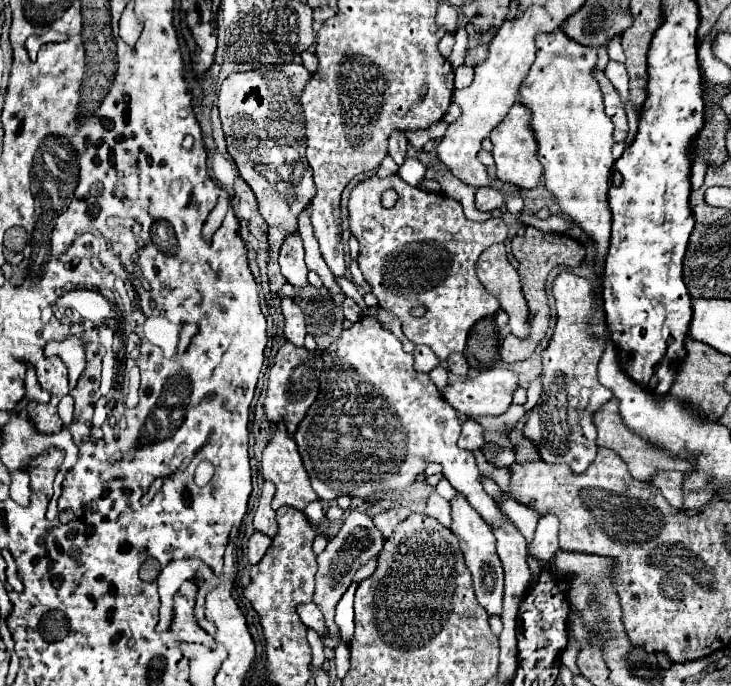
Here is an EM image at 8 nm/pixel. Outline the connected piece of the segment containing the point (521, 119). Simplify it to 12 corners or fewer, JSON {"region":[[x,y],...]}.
{"region":[[514,104],[490,134],[496,178],[532,190],[542,164],[530,110]]}

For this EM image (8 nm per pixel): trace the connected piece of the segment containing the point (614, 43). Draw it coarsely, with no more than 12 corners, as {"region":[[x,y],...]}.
{"region":[[612,38],[608,44],[610,60],[624,62],[620,38]]}

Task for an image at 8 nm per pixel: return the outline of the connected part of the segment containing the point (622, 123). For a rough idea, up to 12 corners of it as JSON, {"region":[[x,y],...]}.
{"region":[[596,72],[606,114],[614,122],[614,140],[624,142],[628,120],[612,82]]}

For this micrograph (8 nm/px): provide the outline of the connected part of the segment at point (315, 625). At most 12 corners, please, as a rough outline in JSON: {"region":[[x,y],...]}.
{"region":[[314,602],[300,604],[298,616],[304,626],[326,638],[324,616]]}

